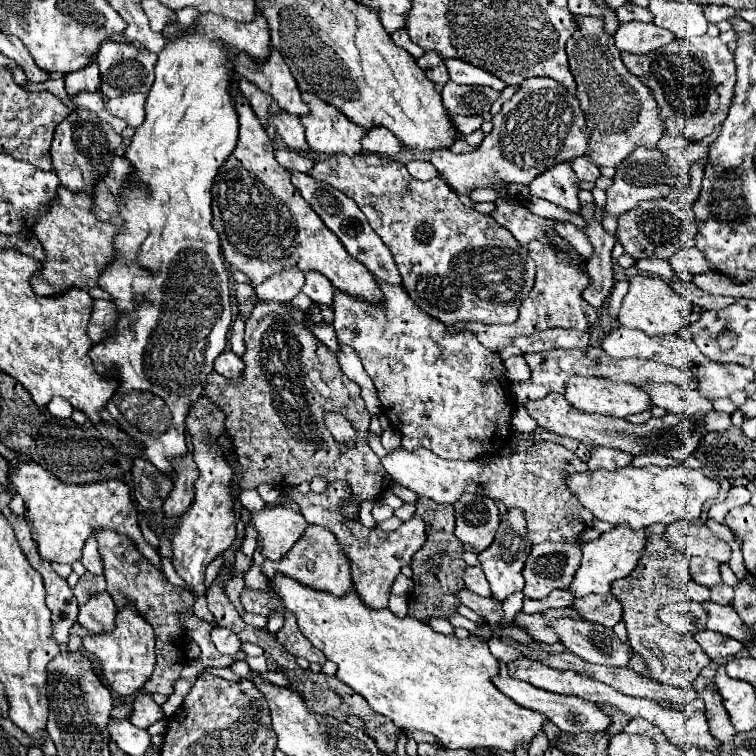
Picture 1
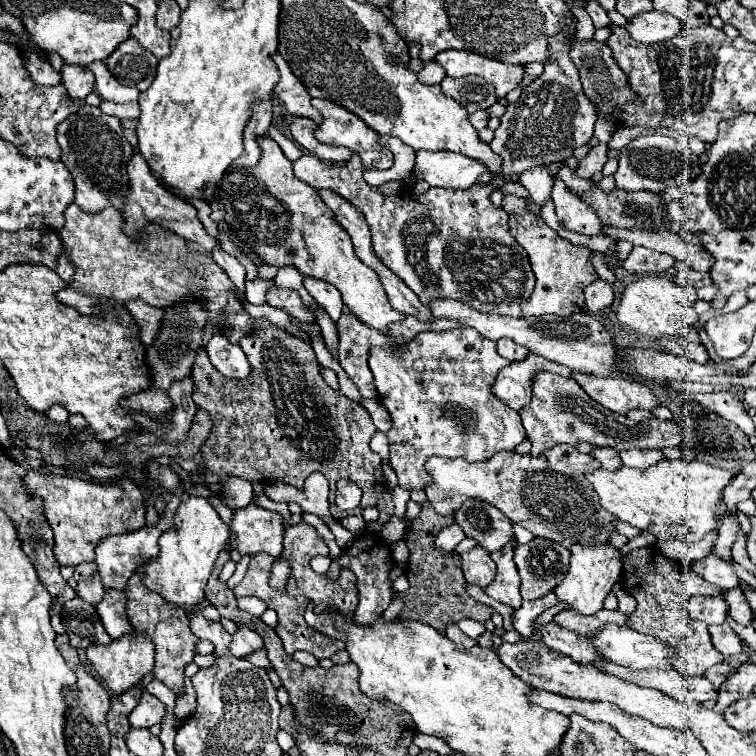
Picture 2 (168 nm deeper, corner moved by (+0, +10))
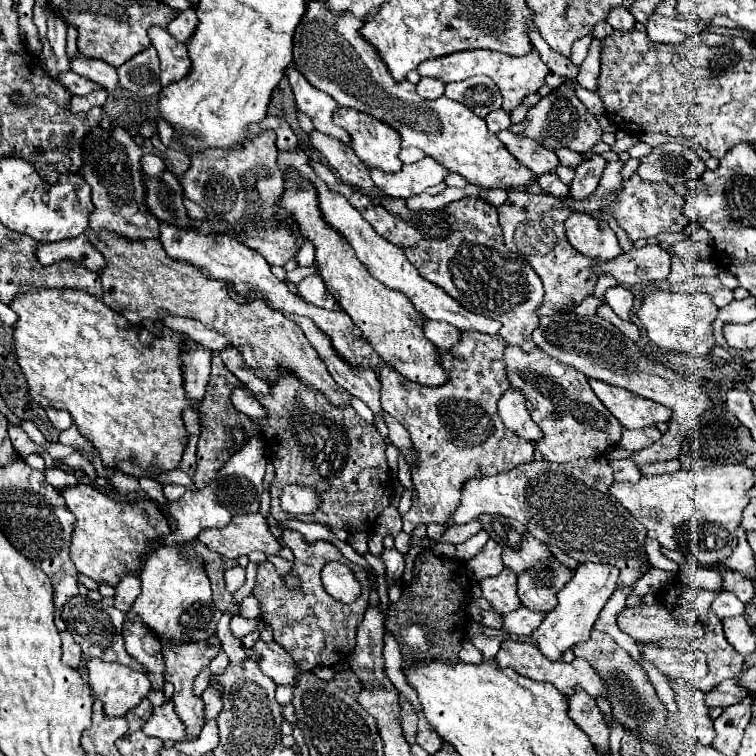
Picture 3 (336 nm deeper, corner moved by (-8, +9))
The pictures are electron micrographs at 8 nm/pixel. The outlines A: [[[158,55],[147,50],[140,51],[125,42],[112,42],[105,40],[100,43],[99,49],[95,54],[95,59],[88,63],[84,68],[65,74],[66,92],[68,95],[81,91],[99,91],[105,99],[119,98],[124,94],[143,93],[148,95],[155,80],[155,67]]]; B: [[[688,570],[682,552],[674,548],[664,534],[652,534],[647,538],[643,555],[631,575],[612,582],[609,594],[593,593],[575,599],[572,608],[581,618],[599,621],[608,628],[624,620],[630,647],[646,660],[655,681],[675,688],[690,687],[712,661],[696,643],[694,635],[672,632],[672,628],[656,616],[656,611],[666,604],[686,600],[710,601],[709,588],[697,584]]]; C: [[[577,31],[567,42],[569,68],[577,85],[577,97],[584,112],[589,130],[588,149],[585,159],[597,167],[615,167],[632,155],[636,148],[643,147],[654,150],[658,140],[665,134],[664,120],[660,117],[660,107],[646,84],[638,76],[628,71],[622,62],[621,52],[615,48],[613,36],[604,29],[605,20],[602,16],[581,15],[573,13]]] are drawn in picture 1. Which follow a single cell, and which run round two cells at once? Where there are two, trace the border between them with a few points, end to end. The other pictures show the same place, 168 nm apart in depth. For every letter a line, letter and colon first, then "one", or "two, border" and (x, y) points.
A: two, border (95, 59), (94, 61), (98, 67), (99, 90)
B: two, border (610, 593), (621, 606), (622, 619)
C: one

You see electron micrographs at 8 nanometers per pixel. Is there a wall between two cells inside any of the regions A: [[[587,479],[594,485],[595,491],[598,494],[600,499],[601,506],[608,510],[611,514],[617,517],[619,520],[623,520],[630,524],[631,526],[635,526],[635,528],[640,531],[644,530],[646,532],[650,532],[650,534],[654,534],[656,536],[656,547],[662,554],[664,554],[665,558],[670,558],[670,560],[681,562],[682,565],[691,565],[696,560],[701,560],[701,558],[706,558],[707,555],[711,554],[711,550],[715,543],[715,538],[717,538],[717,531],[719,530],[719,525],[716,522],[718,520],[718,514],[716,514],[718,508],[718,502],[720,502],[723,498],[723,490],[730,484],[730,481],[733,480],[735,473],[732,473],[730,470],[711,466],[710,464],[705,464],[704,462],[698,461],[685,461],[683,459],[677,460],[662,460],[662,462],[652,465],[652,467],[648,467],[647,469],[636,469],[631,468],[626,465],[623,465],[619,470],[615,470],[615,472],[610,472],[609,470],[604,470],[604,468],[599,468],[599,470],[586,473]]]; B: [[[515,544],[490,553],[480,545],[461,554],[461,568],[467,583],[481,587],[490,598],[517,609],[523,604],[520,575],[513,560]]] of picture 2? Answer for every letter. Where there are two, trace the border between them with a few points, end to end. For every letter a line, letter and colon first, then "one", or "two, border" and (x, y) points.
A: two, border (715, 532), (701, 540), (690, 543), (676, 539), (657, 539)
B: two, border (491, 553), (490, 557), (496, 567), (495, 573), (491, 582), (482, 588)

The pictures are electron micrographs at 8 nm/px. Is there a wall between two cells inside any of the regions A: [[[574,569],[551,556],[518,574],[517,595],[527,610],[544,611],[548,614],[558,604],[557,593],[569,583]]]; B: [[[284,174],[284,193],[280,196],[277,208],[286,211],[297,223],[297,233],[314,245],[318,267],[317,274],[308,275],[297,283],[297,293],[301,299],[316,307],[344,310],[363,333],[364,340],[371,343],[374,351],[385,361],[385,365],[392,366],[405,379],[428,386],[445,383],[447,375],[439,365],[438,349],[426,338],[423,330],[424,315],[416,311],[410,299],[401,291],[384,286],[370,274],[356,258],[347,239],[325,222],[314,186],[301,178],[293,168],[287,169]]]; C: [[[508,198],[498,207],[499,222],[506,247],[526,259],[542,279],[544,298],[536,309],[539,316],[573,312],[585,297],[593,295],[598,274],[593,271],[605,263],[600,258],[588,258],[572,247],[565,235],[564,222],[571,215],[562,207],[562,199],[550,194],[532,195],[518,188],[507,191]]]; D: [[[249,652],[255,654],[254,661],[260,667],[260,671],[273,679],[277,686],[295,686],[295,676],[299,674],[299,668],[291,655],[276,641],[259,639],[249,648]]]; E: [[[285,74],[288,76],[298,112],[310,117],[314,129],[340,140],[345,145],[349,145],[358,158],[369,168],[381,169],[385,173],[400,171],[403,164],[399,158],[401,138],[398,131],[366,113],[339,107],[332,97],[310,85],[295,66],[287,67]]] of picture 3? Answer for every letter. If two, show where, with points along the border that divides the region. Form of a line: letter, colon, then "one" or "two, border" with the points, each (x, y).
A: one
B: two, border (317, 273), (329, 291), (341, 308)
C: one
D: one
E: two, border (338, 106), (331, 114), (332, 120), (349, 135), (349, 144)

